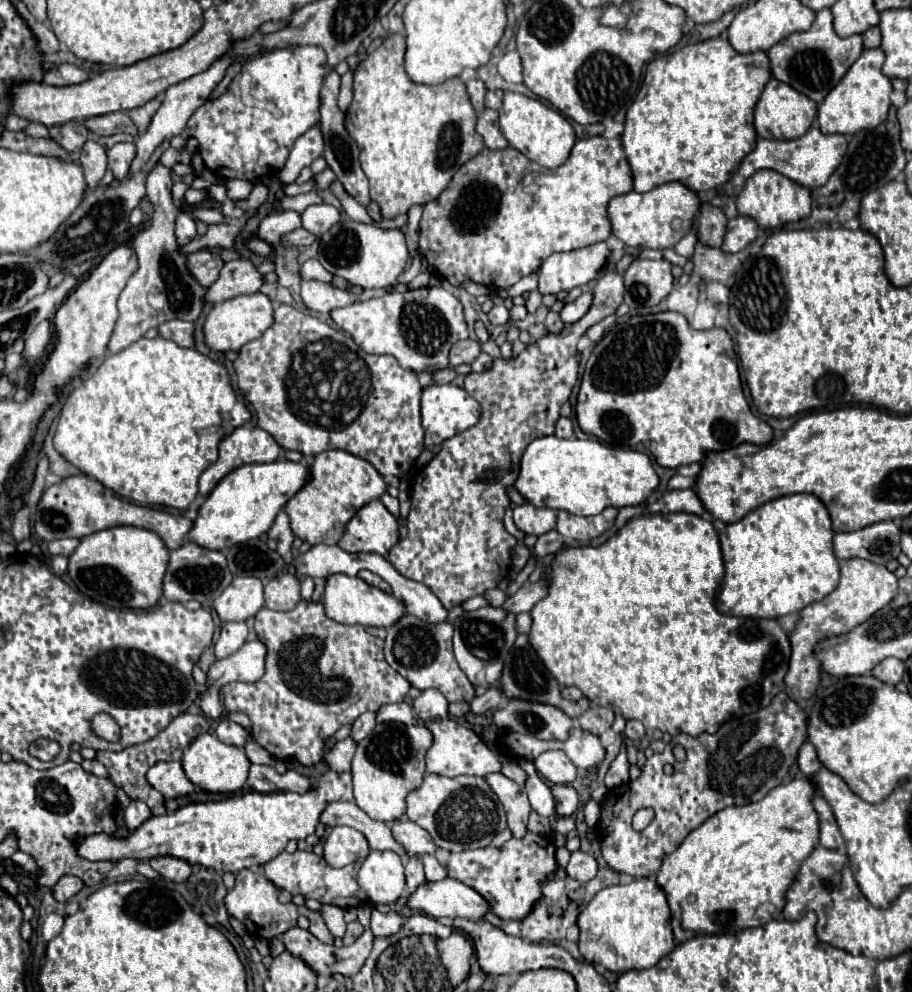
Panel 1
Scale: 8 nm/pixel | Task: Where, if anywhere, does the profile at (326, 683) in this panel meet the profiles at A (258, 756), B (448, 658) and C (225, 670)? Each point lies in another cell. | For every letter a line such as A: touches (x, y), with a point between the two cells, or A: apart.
A: touches (263, 747)
B: touches (392, 667)
C: touches (242, 681)

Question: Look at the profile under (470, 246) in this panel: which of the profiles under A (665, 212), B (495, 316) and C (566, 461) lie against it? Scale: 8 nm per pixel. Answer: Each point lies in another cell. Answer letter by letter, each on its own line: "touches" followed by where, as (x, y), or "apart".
A: touches (607, 208)
B: apart
C: apart

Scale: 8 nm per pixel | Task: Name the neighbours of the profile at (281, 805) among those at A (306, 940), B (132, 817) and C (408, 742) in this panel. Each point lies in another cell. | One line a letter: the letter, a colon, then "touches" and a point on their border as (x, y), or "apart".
A: apart
B: touches (141, 824)
C: touches (351, 786)

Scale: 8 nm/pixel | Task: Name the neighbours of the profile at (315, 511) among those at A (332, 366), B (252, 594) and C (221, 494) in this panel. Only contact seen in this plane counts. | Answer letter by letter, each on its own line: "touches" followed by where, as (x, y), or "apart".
A: touches (351, 454)
B: apart
C: touches (302, 487)

